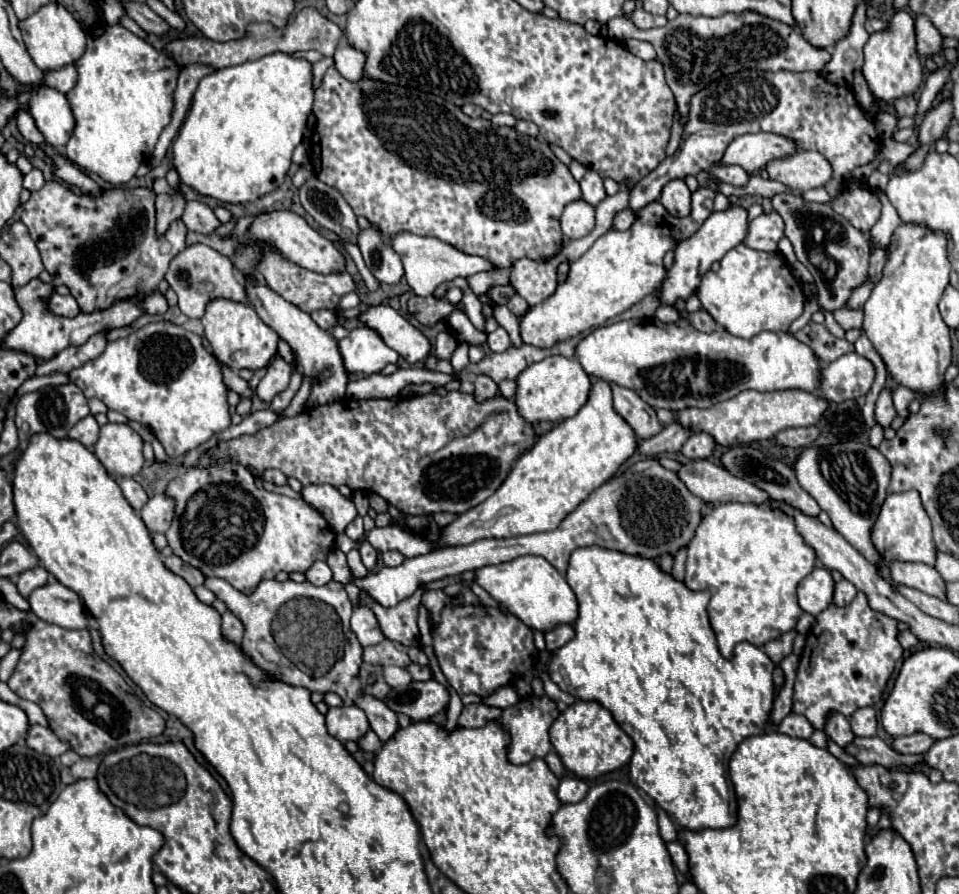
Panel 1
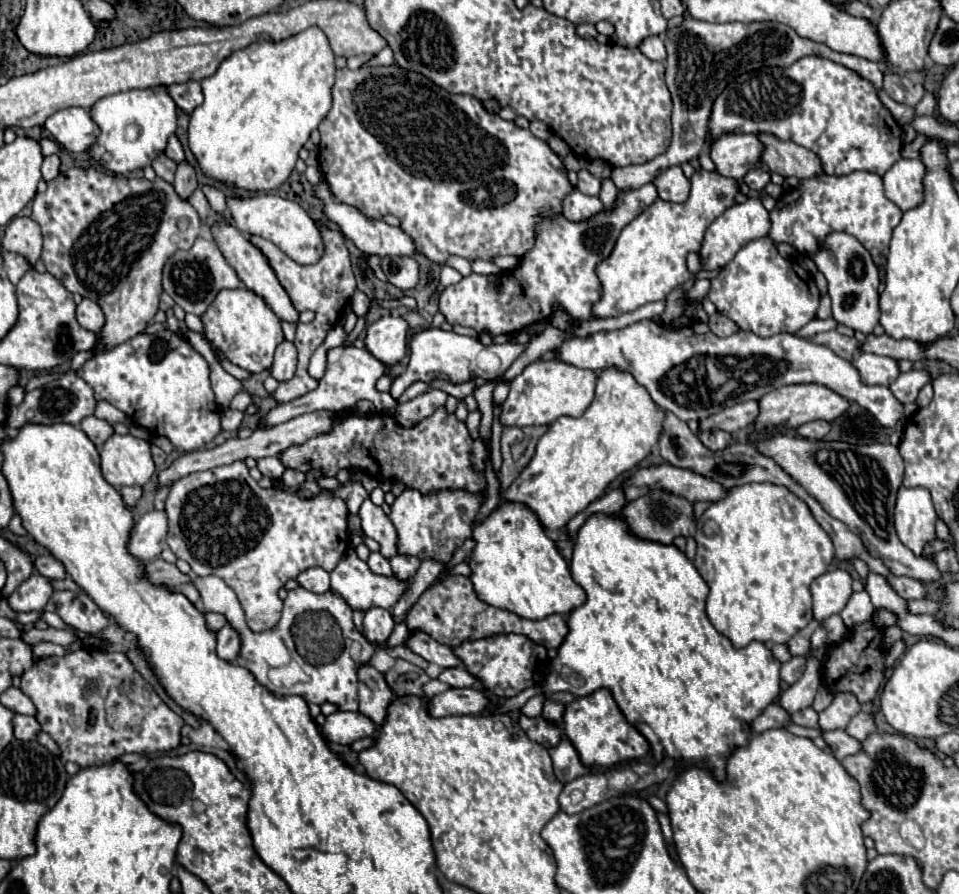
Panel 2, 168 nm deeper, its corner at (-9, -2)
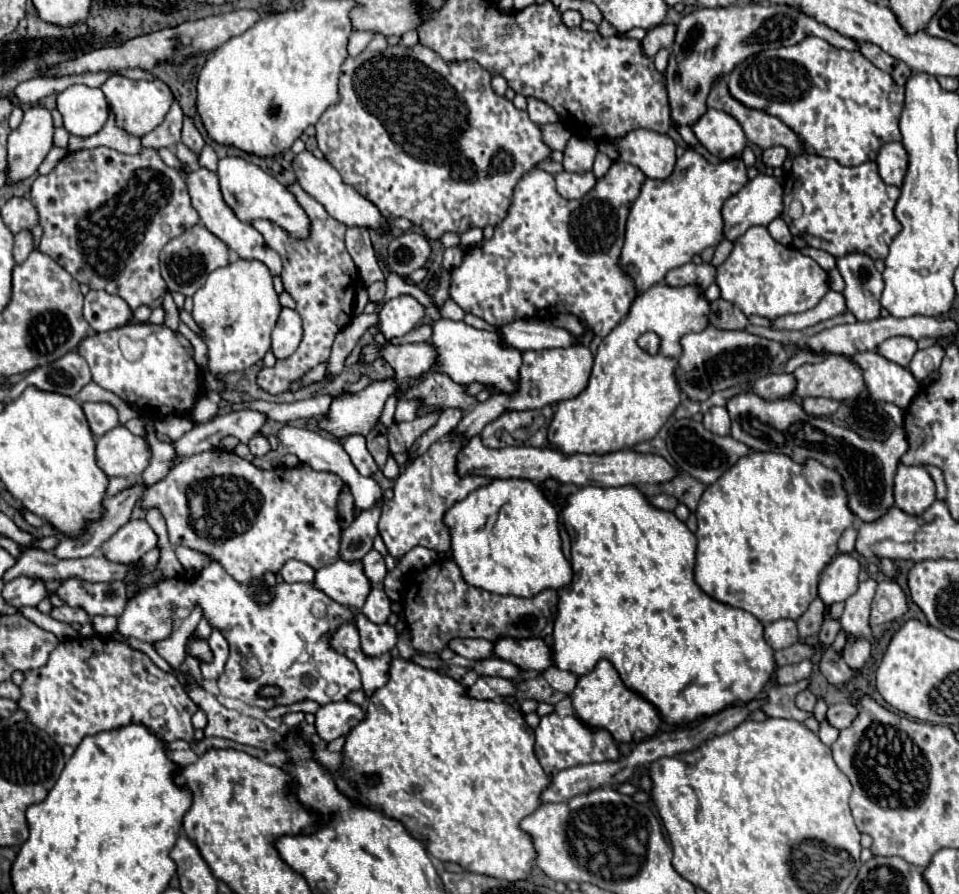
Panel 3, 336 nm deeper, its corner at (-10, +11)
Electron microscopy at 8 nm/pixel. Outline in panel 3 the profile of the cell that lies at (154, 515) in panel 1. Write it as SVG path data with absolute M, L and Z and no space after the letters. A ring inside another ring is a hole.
M129 520L103 544L103 554L111 562L127 564L139 560L155 546L157 534L151 530L147 520Z

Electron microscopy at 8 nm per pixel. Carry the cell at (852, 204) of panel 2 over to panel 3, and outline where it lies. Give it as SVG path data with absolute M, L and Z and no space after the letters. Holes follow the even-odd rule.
M803 154L793 160L791 174L785 182L785 210L781 218L793 236L801 236L813 248L833 256L865 252L873 260L879 260L887 256L889 244L901 230L893 216L897 198L899 188L881 180L875 162L841 166L831 158Z

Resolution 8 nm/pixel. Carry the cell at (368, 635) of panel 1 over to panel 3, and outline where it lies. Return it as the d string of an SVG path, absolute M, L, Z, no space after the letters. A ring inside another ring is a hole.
M375 586L371 590L371 594L367 596L365 606L361 608L361 612L375 624L385 624L389 614L391 614L391 600L387 598L387 594L383 592L383 588Z

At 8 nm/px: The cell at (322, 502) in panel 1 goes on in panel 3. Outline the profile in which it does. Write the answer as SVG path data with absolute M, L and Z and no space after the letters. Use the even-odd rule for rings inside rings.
M355 436L345 440L345 452L349 454L353 466L359 470L361 476L373 476L377 472L377 466L365 446L365 436Z

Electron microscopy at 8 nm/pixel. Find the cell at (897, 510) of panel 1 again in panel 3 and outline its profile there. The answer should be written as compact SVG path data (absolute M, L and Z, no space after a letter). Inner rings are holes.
M899 464L895 476L895 506L911 516L921 516L935 502L935 482L923 466Z

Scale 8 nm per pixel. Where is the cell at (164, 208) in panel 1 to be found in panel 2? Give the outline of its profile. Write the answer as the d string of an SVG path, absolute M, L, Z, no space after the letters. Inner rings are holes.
M182 161L182 163L178 165L176 179L174 179L174 189L176 189L176 193L178 193L180 197L188 199L188 195L190 195L190 193L192 193L196 187L198 187L196 169L194 169L190 163Z

